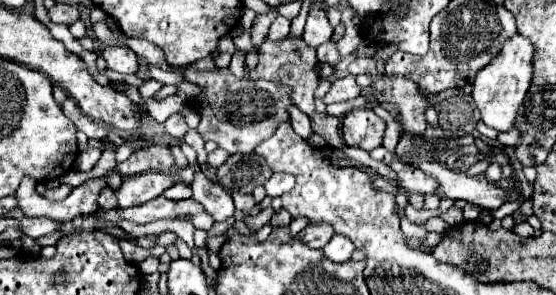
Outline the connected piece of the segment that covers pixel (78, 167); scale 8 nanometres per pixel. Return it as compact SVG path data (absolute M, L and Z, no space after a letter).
M77 132L77 141L79 154L73 170L75 172L87 172L91 170L94 165L98 162L105 144L102 143L102 149L93 148L87 144L87 137L82 132Z

